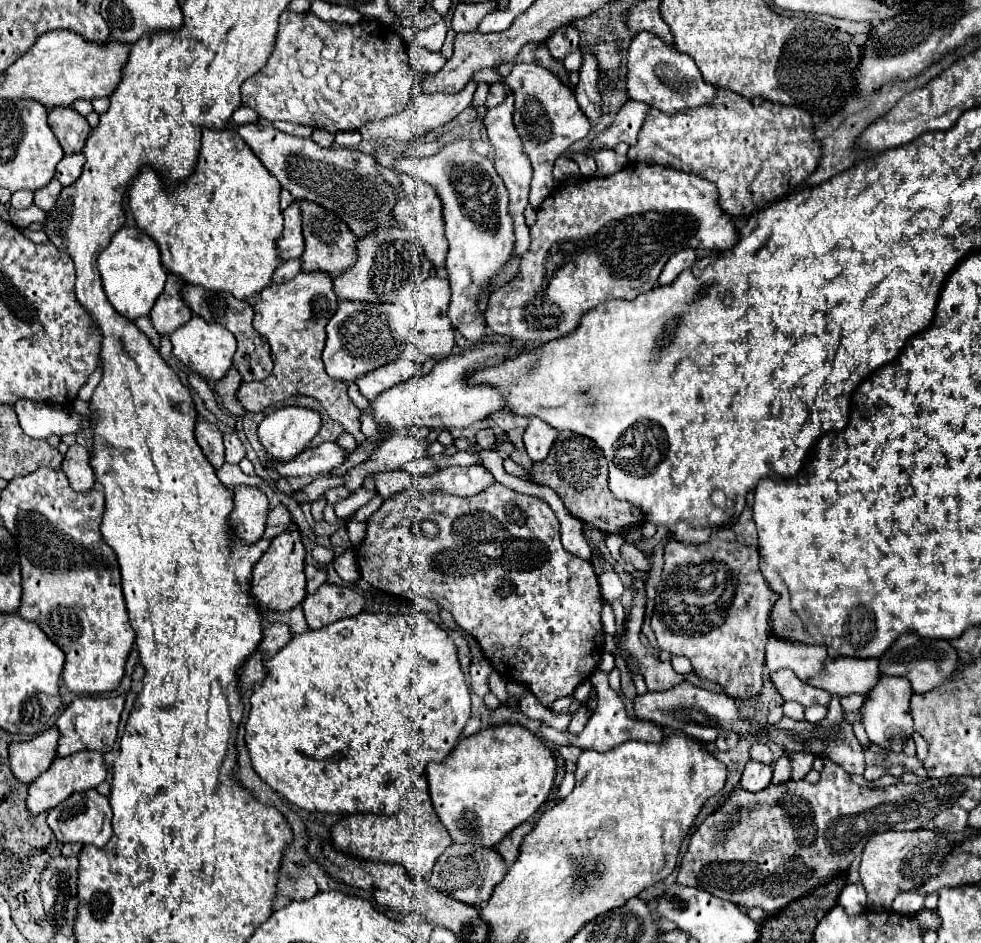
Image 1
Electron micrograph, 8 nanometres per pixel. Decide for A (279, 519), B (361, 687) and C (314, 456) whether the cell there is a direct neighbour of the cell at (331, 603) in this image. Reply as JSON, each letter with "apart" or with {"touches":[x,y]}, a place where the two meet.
{"A":"apart","B":{"touches":[337,620]},"C":"apart"}

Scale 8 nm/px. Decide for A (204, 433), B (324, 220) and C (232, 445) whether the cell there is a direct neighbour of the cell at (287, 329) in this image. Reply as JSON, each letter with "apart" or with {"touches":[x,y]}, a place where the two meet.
{"A":"apart","B":{"touches":[318,270]},"C":"apart"}

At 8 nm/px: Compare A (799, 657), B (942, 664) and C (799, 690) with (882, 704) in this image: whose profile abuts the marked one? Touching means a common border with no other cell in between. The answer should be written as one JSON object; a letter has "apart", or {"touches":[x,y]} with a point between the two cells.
{"A":{"touches":[874,686]},"B":{"touches":[901,677]},"C":"apart"}

